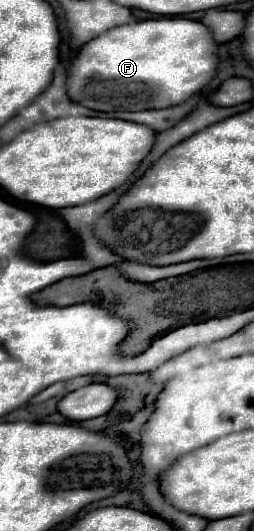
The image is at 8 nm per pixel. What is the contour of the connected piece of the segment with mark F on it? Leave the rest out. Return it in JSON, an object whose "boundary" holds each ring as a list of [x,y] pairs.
{"boundary":[[[150,19],[130,25],[120,25],[104,31],[88,41],[68,69],[66,91],[74,103],[80,103],[94,111],[142,111],[164,109],[178,105],[198,93],[214,77],[216,43],[210,31],[200,21],[190,19]]]}

